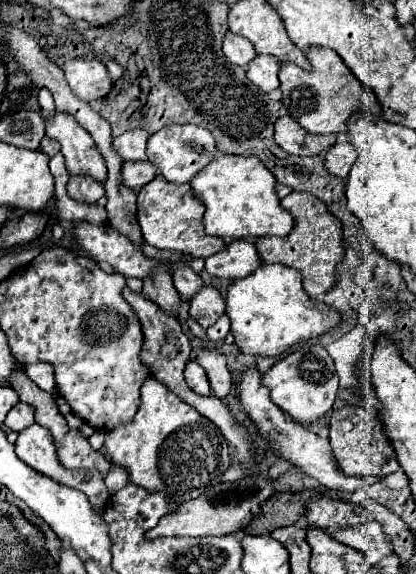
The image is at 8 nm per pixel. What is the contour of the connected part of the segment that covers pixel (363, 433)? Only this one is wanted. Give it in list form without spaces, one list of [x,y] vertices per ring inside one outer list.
[[[345,406],[331,414],[329,442],[331,442],[339,468],[349,476],[383,478],[383,476],[399,470],[399,462],[395,458],[395,452],[387,440],[387,436],[383,434],[377,414],[371,410],[365,410],[363,406]]]

